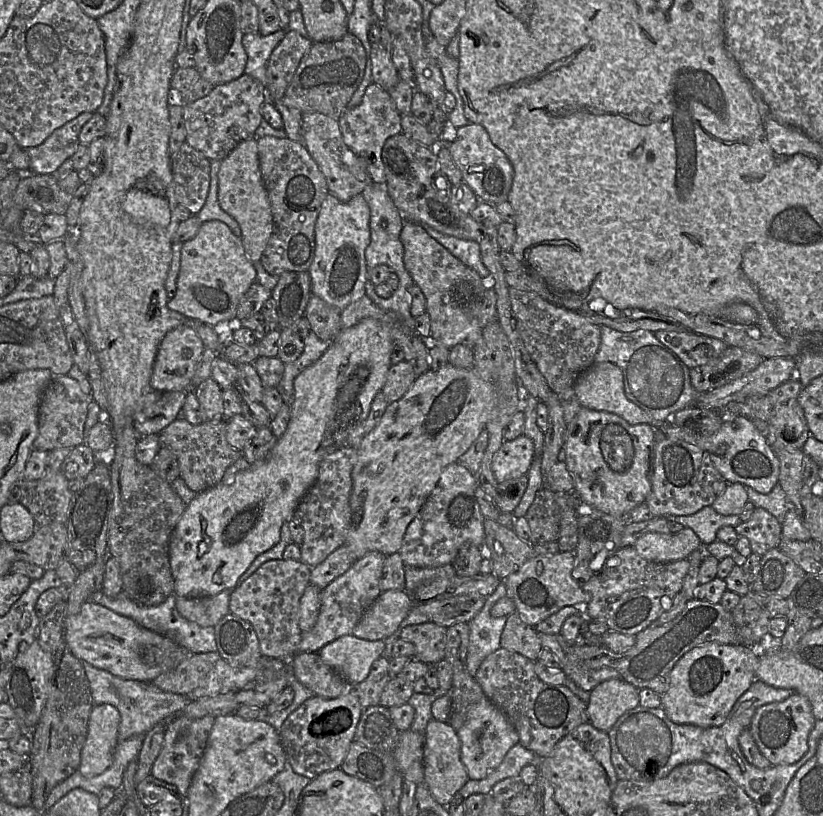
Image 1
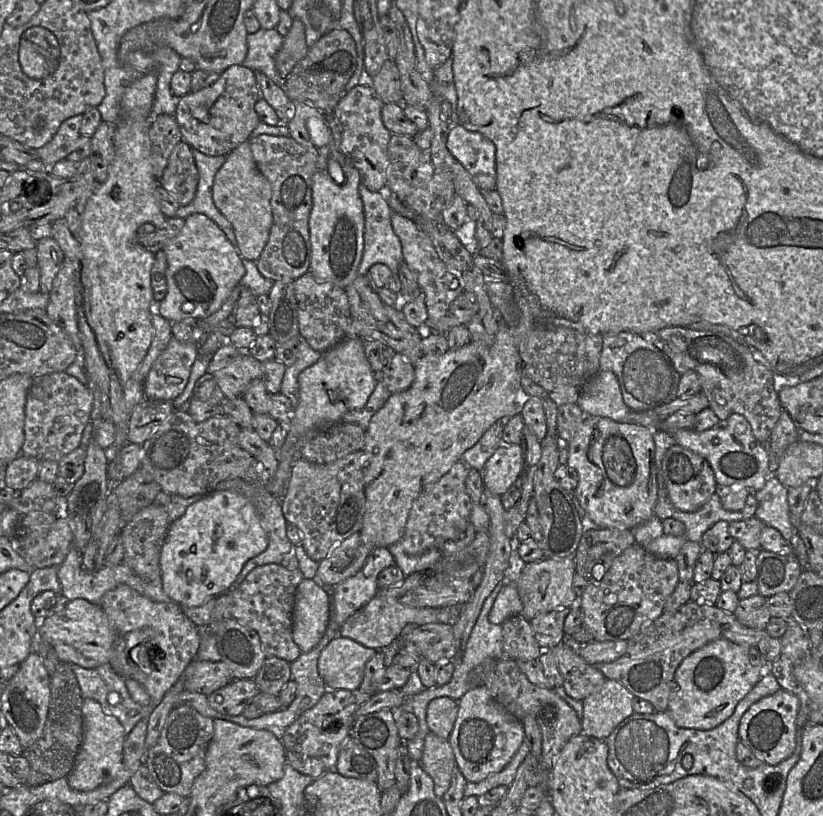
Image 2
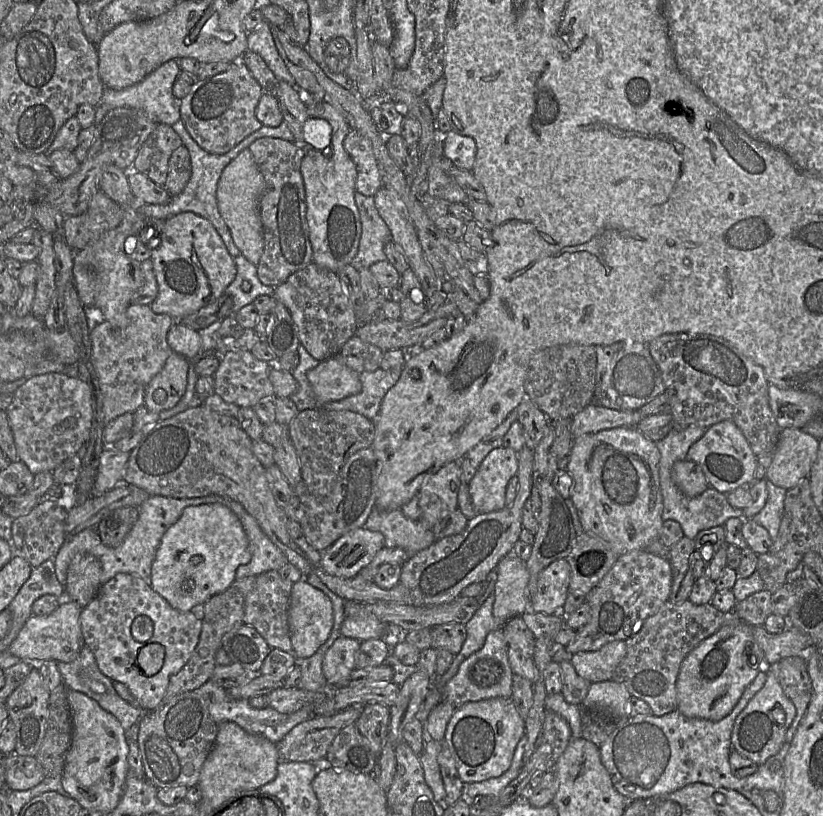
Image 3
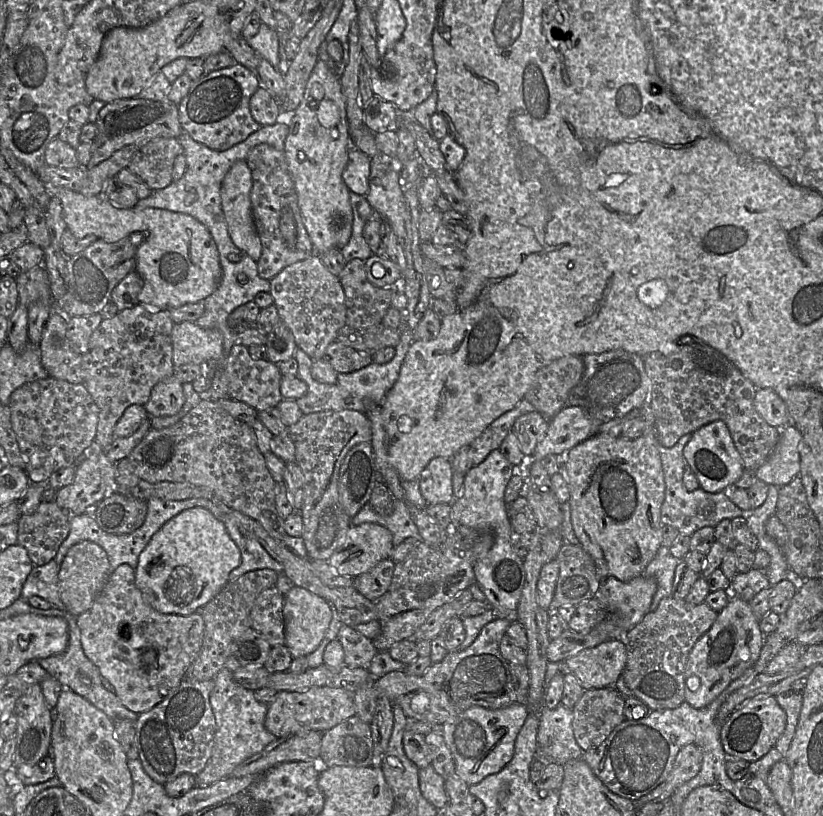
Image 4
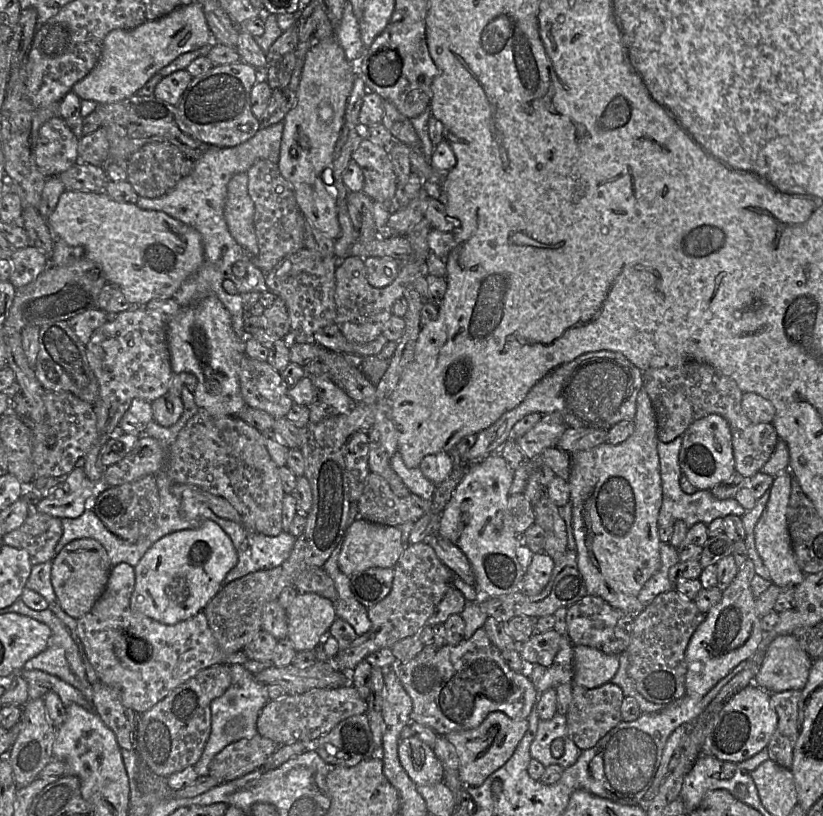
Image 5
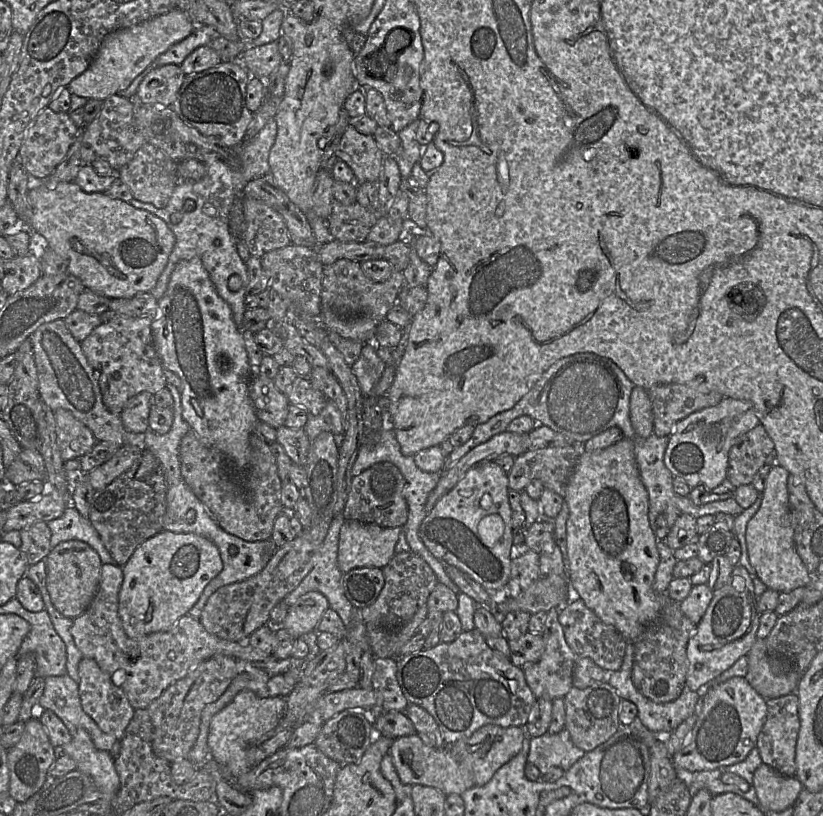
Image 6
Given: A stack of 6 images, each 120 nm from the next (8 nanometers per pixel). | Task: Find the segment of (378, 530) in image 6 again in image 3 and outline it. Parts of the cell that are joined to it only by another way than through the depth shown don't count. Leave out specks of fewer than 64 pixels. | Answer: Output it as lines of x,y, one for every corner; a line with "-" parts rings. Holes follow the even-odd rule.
364,527
354,529
321,552
320,568
332,576
353,578
384,548
384,536

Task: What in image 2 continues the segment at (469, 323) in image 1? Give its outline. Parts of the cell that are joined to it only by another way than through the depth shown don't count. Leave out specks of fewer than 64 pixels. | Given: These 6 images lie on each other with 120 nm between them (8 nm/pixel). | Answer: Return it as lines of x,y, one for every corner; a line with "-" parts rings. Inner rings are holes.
395,212
391,215
395,234
400,239
404,261
413,272
424,295
428,318
425,329
433,329
447,313
451,303
464,291
460,279
439,258
430,238
411,219

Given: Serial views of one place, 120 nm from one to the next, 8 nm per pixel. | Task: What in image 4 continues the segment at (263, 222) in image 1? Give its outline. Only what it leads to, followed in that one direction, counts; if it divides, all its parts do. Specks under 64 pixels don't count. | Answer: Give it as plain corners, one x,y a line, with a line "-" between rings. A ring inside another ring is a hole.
246,159
236,161
221,185
221,203
235,245
256,262
262,255
251,203
252,175

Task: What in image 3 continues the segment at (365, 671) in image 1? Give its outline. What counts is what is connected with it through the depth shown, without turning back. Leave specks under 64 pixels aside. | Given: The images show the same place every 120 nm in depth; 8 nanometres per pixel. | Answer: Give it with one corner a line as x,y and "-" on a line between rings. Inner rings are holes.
341,635
327,650
322,671
329,686
347,687
347,680
355,669
355,657
361,642

